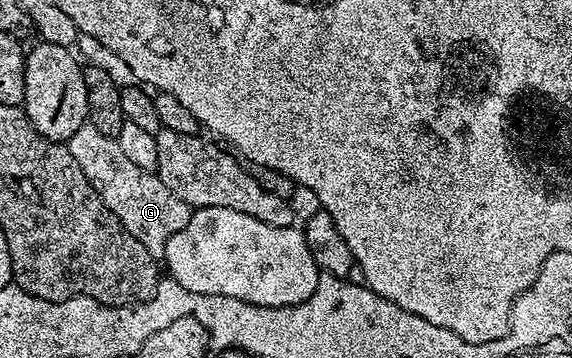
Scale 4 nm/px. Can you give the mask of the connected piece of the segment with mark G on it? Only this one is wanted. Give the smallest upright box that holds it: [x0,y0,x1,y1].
[68,124,192,259]

